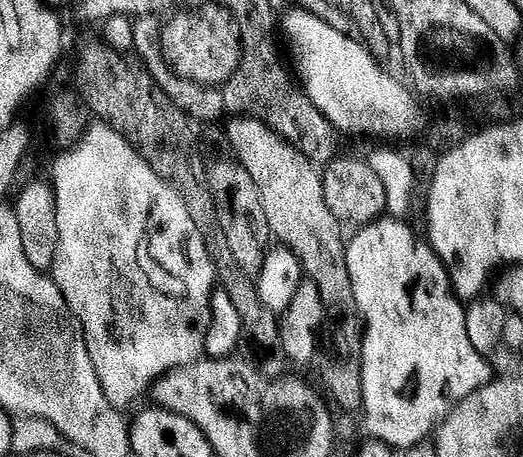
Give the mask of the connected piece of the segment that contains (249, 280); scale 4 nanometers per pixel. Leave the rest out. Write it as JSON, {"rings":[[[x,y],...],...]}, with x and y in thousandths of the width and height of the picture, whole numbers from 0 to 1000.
{"rings":[[[195,83],[174,85],[151,112],[151,140],[143,147],[147,206],[166,228],[168,245],[187,267],[216,280],[279,352],[300,387],[315,396],[354,440],[354,460],[369,475],[377,510],[392,527],[392,545],[407,573],[411,602],[423,632],[442,652],[463,707],[470,748],[484,748],[507,764],[535,761],[535,700],[507,659],[501,659],[489,613],[457,580],[451,560],[438,545],[436,521],[424,508],[415,449],[396,394],[396,363],[388,330],[373,298],[375,271],[350,241],[293,177],[289,162],[273,149],[264,127],[245,125],[233,112],[220,112]]]}

